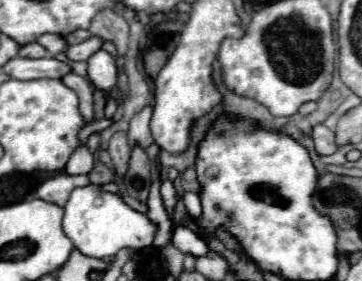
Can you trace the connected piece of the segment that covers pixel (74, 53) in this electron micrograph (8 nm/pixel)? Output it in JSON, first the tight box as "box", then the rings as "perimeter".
{"box":[67,36,103,62],"perimeter":[[[91,36],[89,40],[81,42],[81,44],[75,44],[75,46],[69,46],[67,48],[67,58],[71,62],[85,62],[93,52],[97,52],[101,48],[103,40],[97,38],[97,36]]]}

